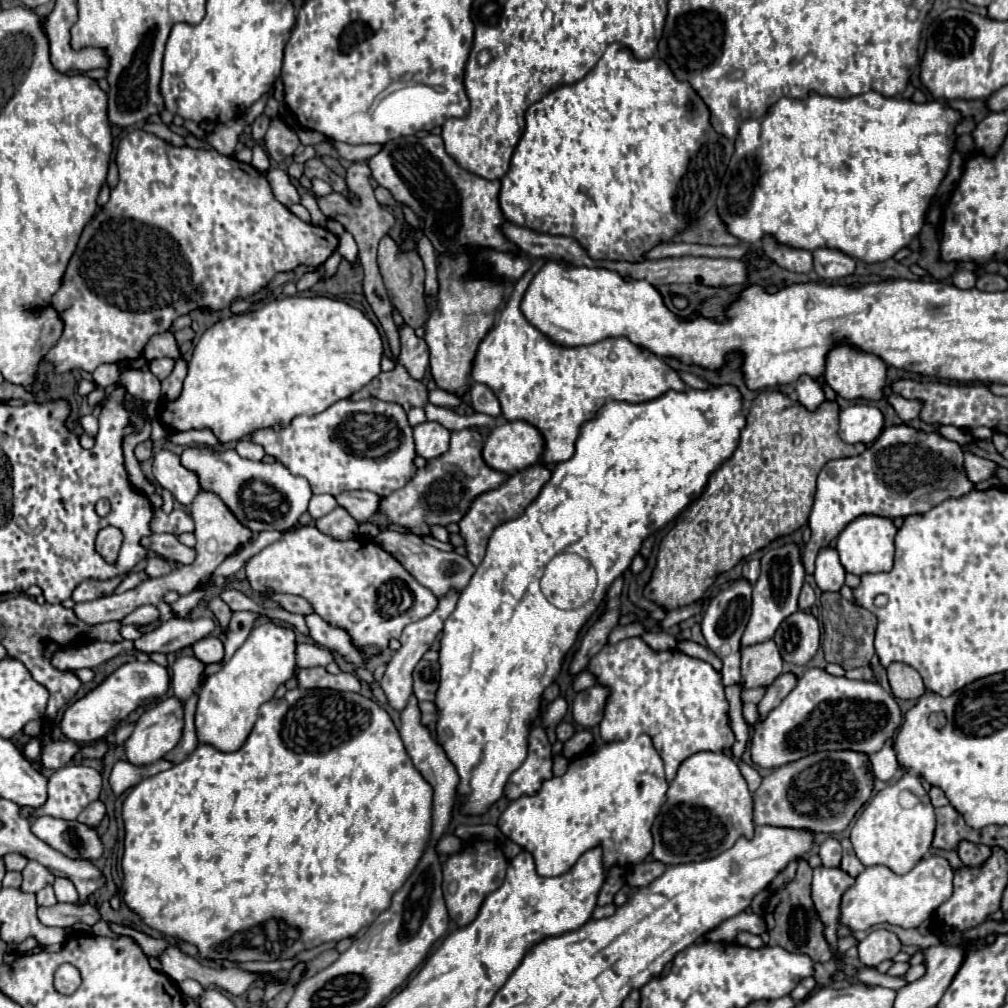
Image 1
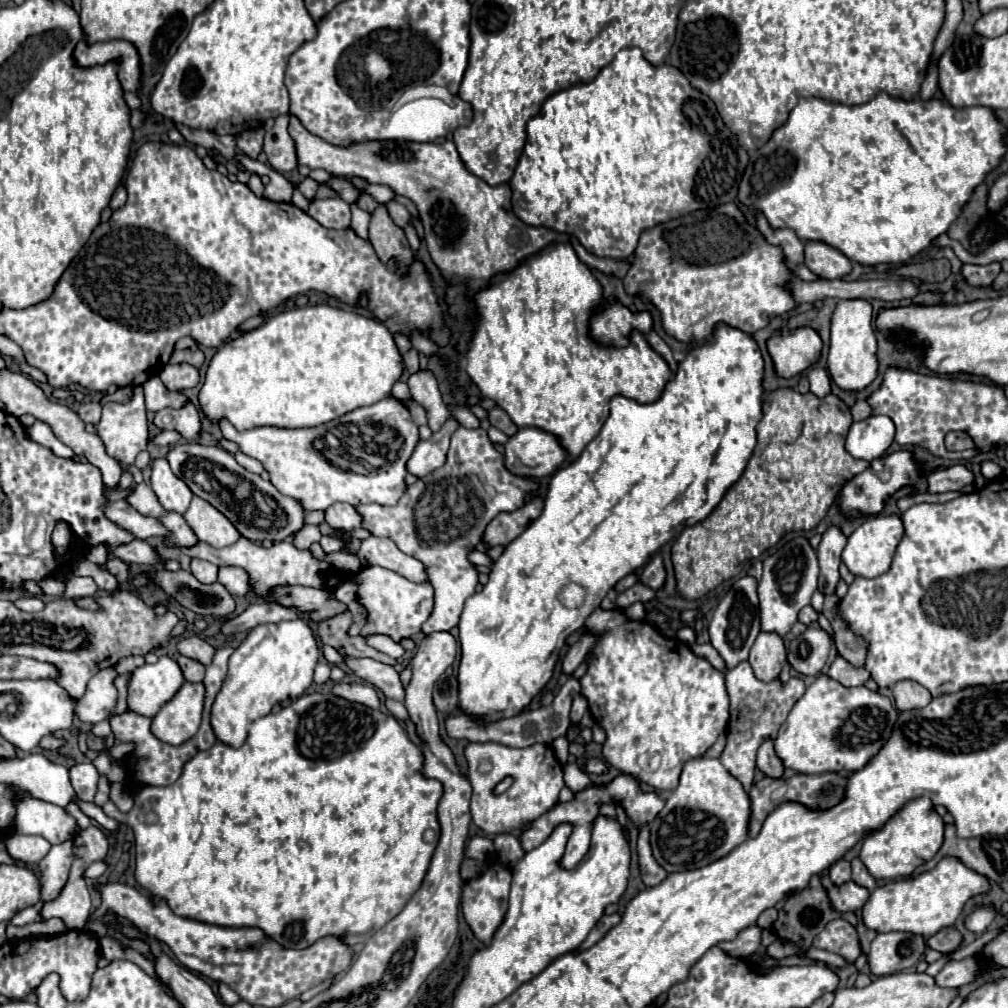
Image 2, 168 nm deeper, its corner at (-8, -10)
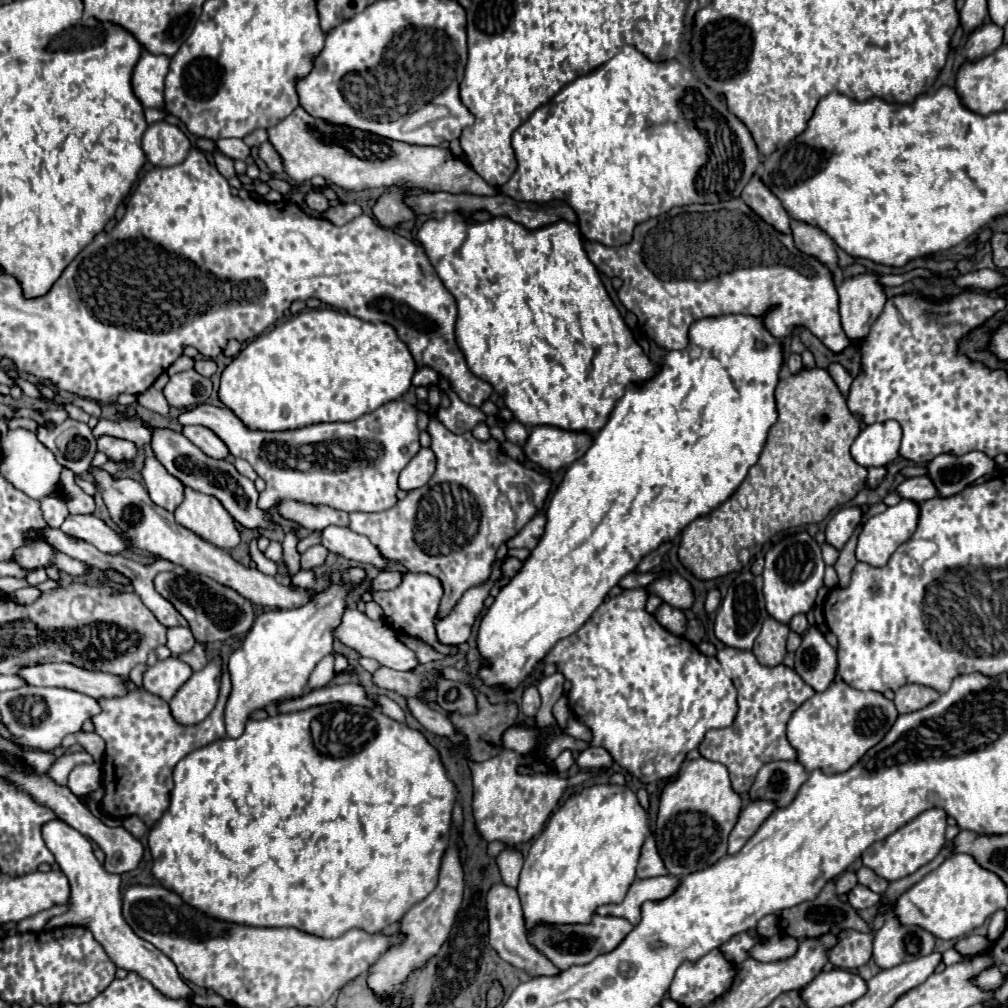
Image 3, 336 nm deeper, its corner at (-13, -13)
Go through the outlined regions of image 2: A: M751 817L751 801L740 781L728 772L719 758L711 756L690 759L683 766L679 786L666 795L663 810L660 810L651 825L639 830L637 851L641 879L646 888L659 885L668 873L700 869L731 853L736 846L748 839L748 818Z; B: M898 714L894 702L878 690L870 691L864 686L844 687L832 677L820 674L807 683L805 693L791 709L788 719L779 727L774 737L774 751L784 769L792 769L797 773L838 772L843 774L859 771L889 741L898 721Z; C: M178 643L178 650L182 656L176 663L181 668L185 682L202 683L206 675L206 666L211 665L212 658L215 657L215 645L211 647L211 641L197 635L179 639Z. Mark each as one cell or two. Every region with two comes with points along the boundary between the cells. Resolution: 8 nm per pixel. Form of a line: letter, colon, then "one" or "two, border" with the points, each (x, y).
A: two, border (648, 826), (648, 840), (652, 856), (668, 872)
B: one
C: two, border (182, 656), (194, 658), (205, 666)

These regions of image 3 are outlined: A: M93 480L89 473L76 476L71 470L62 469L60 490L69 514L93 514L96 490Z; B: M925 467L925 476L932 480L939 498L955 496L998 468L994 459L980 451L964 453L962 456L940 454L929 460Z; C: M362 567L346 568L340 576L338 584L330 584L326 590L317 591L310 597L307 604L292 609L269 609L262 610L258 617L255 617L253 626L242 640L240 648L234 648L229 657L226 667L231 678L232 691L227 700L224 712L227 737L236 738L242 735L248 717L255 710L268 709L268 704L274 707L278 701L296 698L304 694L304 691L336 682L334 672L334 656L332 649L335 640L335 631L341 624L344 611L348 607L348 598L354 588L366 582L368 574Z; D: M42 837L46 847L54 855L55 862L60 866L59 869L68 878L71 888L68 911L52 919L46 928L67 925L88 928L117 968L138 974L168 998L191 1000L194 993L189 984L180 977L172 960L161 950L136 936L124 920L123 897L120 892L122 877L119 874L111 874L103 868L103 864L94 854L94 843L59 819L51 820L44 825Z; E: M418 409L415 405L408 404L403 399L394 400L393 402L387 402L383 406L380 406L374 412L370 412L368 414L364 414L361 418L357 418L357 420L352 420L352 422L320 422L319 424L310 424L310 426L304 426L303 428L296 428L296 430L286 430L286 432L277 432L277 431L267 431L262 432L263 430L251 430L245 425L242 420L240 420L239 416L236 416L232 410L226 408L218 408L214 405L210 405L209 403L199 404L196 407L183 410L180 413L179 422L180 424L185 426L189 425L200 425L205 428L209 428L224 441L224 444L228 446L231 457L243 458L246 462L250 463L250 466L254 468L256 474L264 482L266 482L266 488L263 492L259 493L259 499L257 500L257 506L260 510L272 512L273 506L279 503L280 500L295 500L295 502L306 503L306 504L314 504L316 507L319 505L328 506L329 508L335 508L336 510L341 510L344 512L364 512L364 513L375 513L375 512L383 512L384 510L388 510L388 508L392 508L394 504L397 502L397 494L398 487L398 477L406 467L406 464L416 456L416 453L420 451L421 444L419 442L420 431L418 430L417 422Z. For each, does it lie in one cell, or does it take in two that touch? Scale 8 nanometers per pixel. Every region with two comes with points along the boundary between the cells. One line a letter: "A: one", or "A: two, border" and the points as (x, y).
A: one
B: one
C: two, border (330, 653), (311, 670), (307, 677), (307, 689)
D: one
E: one

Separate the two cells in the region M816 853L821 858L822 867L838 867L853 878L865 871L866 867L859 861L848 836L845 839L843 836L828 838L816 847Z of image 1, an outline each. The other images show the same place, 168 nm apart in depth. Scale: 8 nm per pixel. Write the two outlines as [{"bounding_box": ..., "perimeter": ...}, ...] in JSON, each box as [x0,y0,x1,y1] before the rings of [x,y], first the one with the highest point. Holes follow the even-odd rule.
[{"bounding_box":[816,837,842,868],"perimeter":[[[839,837],[828,838],[816,847],[816,853],[822,861],[822,867],[840,868],[842,861],[842,848]]]},{"bounding_box":[839,836,866,878],"perimeter":[[[841,836],[839,837],[839,840],[842,848],[842,861],[840,863],[840,869],[845,871],[848,875],[851,875],[851,877],[856,878],[860,875],[860,873],[865,871],[866,867],[863,866],[863,863],[859,861],[857,854],[855,854],[850,838],[845,836],[844,839],[843,836]]]}]

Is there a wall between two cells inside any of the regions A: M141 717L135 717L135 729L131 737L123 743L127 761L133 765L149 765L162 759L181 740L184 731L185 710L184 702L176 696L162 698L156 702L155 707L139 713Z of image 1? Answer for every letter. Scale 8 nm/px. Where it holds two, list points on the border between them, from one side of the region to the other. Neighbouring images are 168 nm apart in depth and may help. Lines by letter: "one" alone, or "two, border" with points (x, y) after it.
A: one

